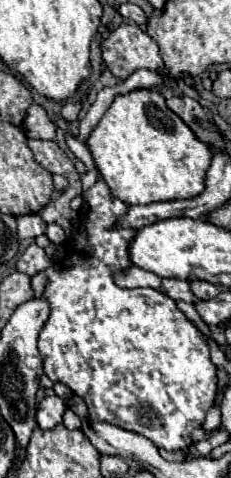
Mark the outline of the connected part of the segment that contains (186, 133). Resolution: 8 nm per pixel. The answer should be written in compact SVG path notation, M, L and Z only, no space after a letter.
M136 89L118 95L88 137L88 149L110 193L126 205L192 199L204 191L212 151L166 107L158 91Z

